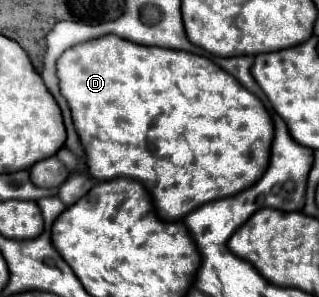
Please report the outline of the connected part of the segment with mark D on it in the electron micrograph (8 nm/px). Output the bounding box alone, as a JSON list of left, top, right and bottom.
[56,34,274,222]

